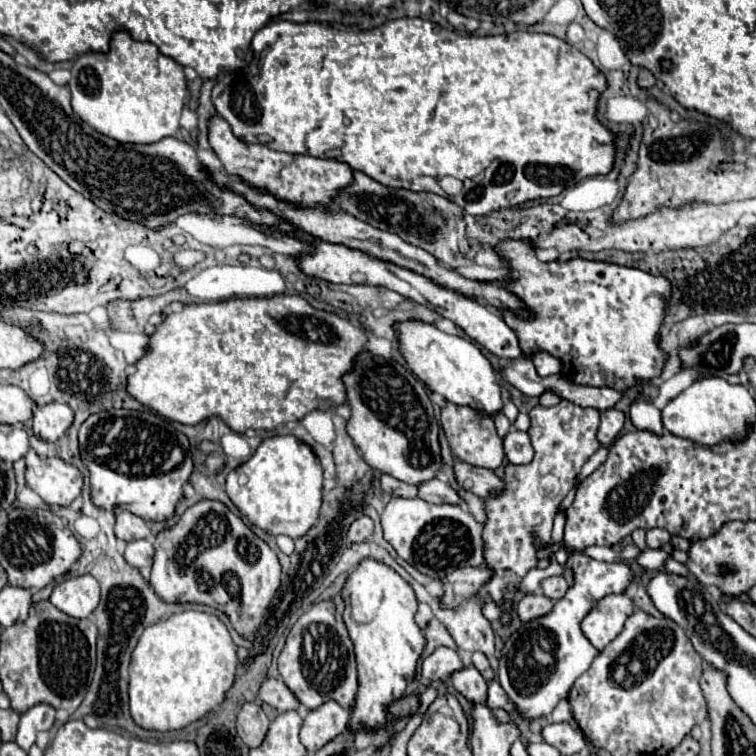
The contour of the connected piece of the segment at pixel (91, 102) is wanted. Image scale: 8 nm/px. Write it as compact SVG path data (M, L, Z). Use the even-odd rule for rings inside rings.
M117 30L113 32L107 52L85 52L73 62L69 90L73 96L73 112L93 130L123 144L153 144L165 136L175 136L179 132L179 118L183 100L187 96L187 80L181 64L161 54L155 44L133 40L127 30Z

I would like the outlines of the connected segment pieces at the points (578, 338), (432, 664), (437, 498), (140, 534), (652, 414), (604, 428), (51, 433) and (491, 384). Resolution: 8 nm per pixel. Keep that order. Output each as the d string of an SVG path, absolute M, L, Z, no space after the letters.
M505 238L497 242L495 252L507 262L509 272L517 272L517 278L503 280L501 286L523 300L531 318L519 316L515 310L501 310L505 324L517 334L521 352L525 356L537 352L549 352L561 360L561 376L573 384L585 386L613 386L615 390L629 390L641 380L657 378L663 372L665 350L659 346L659 328L665 318L665 306L669 304L671 280L665 276L653 276L639 268L617 266L613 262L597 262L585 258L571 258L567 262L539 262L531 240Z
M439 646L431 656L427 656L421 664L421 676L427 680L445 680L455 670L463 668L463 662L459 660L459 654L451 648Z
M431 478L429 482L421 482L421 486L417 486L417 496L433 502L433 504L461 504L463 500L457 496L457 492L443 480L439 478Z
M123 510L117 514L117 524L115 524L115 536L117 538L131 542L137 538L147 538L149 534L151 534L151 530L143 518L131 514L129 510Z
M633 402L631 406L631 420L635 428L639 430L651 430L655 434L663 434L663 424L661 424L661 412L647 402Z
M615 408L605 410L601 414L601 424L599 424L599 430L597 430L599 442L601 444L611 444L617 438L617 434L621 432L621 428L623 428L623 420L625 420L623 412L619 412Z
M61 402L37 406L33 412L33 432L45 442L59 440L73 422L73 410Z
M405 320L395 322L393 330L397 332L399 352L407 362L407 368L427 384L429 390L439 392L453 404L465 404L481 410L483 414L497 414L503 406L501 388L495 382L497 374L481 350L459 336L441 332L429 322L423 320Z

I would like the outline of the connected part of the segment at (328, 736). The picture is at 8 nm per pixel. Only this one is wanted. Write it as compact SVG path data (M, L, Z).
M333 700L325 702L317 710L311 710L305 716L299 734L301 744L307 748L307 754L315 754L319 748L323 748L335 736L339 736L347 728L347 722L349 722L349 710Z

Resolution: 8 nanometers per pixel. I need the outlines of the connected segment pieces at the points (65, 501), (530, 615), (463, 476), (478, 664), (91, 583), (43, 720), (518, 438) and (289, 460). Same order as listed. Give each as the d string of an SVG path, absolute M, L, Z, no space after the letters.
M45 458L39 466L27 468L25 480L49 506L69 506L83 486L81 472L61 458Z
M529 594L529 596L525 596L525 598L517 604L517 610L515 610L515 612L517 612L519 620L529 622L529 620L533 620L533 618L539 618L539 616L547 614L551 608L553 608L553 600L545 598L543 594Z
M455 460L453 472L455 472L457 484L461 484L465 490L477 494L479 498L489 498L493 492L499 492L503 488L501 478L495 476L493 470L469 466L467 462Z
M473 652L473 656L471 656L471 662L475 664L475 668L483 674L483 678L487 680L487 684L493 680L493 670L491 670L491 666L489 666L489 660L481 654L481 652Z
M91 574L63 580L53 588L49 600L73 618L89 618L99 604L99 582Z
M49 704L31 706L27 712L21 714L15 742L23 750L29 750L33 746L33 742L35 742L37 732L49 730L53 726L53 722L55 722L55 708L53 706L49 706Z
M511 430L503 438L503 448L505 448L505 456L511 464L529 464L533 460L533 448L531 448L531 440L529 440L527 432Z
M295 436L265 438L255 454L229 472L225 490L231 502L267 534L303 536L319 518L323 470L313 450Z

